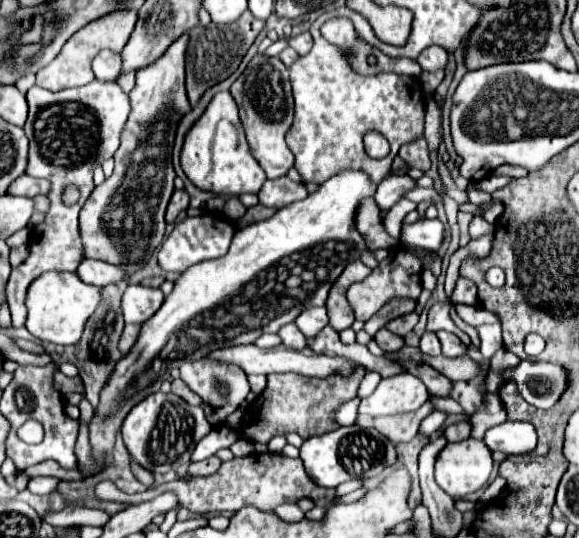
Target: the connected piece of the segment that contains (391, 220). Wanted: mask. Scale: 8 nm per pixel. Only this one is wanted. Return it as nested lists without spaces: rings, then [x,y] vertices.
[[[400,200],[400,202],[384,216],[384,228],[386,228],[386,232],[388,232],[392,238],[400,240],[402,220],[404,220],[404,216],[406,216],[408,212],[412,212],[412,210],[416,210],[416,204],[414,204],[414,202],[410,202],[410,200]]]

